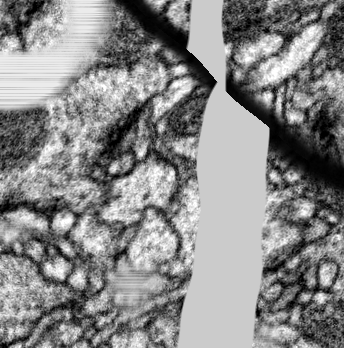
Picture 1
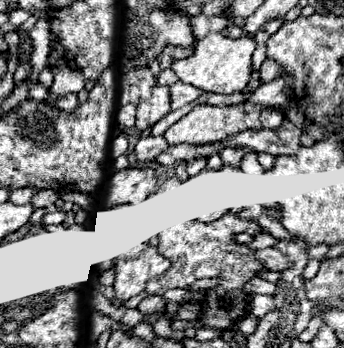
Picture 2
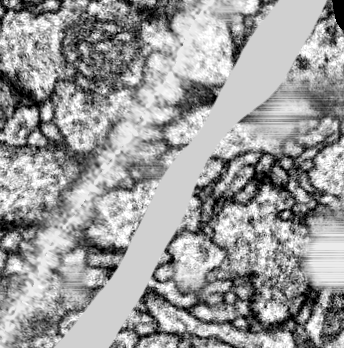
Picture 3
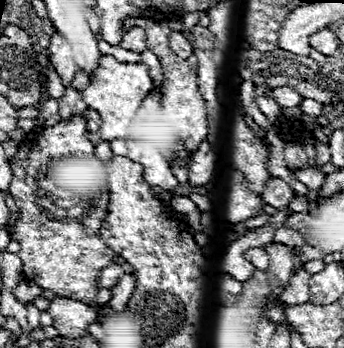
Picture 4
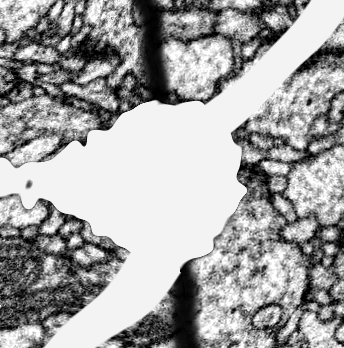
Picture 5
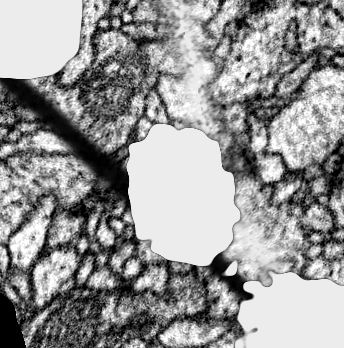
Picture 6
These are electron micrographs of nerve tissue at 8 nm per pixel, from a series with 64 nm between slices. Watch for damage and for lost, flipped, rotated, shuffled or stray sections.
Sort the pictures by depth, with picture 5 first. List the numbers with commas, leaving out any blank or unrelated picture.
5, 6, 3, 2, 4, 1

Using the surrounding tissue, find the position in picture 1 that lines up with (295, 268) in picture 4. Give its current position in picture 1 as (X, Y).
(90, 321)

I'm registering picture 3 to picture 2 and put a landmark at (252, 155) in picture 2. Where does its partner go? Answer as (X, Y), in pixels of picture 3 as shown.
(296, 157)

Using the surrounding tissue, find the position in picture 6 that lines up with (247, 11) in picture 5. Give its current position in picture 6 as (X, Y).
(211, 12)

